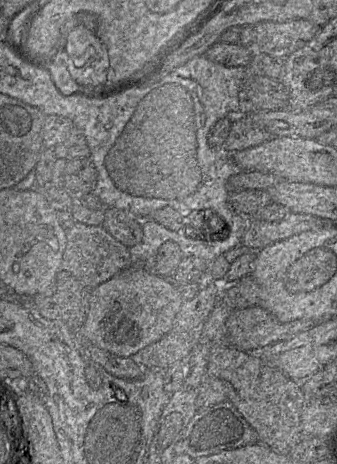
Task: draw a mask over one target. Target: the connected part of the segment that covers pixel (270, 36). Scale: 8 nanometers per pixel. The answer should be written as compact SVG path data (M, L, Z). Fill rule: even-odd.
M306 20L286 22L260 22L253 26L253 44L249 47L252 55L259 53L273 58L286 58L296 50L304 47L318 33L320 27Z

